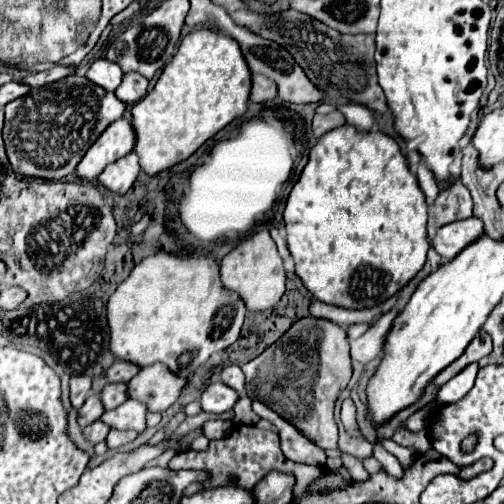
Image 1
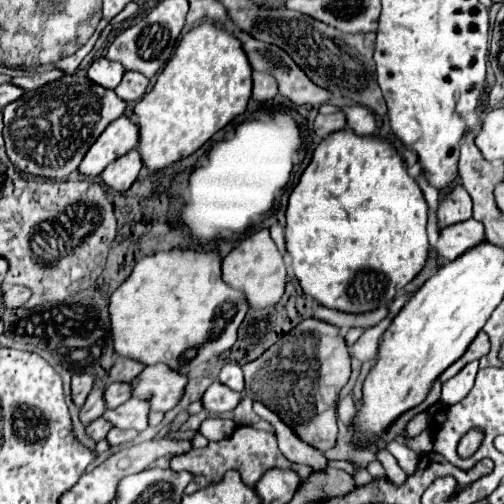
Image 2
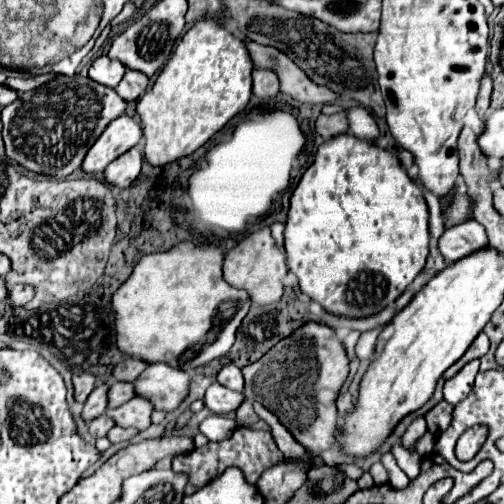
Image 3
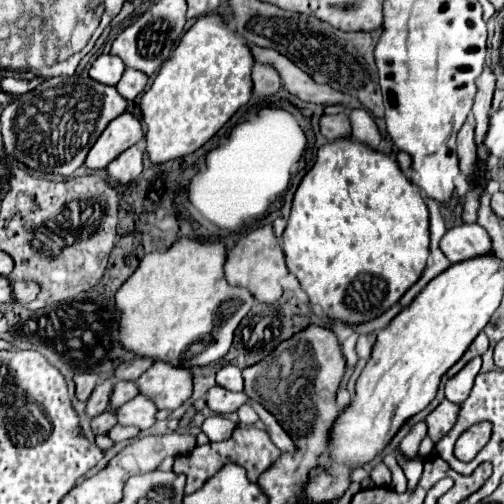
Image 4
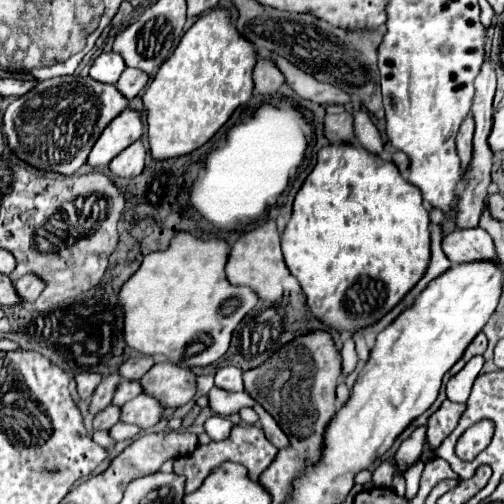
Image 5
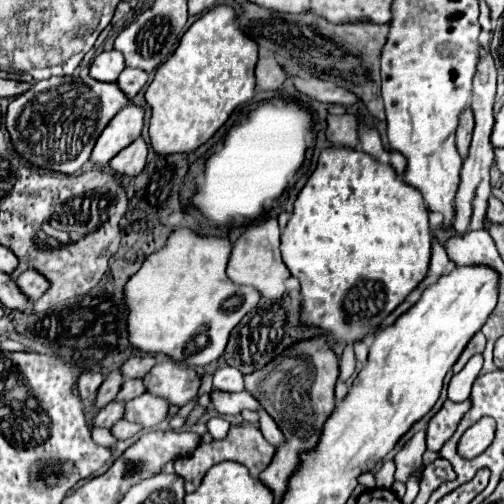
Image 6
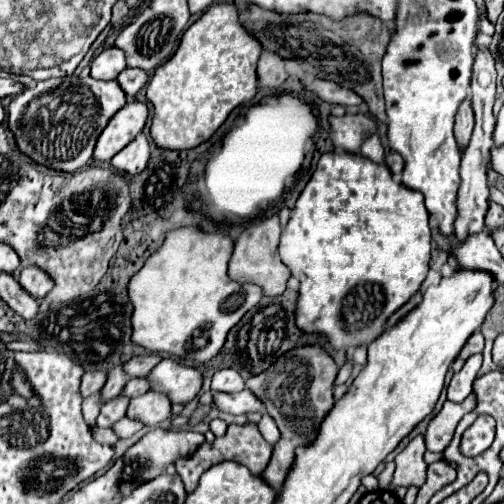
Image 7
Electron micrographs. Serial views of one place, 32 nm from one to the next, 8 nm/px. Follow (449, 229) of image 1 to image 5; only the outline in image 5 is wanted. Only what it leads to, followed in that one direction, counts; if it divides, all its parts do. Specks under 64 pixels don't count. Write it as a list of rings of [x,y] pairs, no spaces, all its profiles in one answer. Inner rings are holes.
[[[468,228],[466,232],[454,230],[442,240],[442,248],[452,264],[488,260],[488,262],[496,262],[498,266],[502,266],[490,234],[482,228]]]

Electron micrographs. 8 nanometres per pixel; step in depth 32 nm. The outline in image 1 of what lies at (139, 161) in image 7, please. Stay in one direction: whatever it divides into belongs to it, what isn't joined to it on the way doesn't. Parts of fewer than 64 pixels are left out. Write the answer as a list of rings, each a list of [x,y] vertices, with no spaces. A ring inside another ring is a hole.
[[[130,152],[124,158],[106,166],[104,172],[98,176],[98,180],[108,190],[112,190],[116,194],[126,194],[130,190],[130,186],[134,184],[138,172],[140,172],[138,156],[136,156],[136,152]]]

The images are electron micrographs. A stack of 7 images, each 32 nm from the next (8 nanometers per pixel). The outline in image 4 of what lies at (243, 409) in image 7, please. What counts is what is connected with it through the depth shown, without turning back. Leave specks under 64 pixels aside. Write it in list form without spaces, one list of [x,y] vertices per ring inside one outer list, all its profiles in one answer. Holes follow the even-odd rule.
[[[212,386],[206,394],[206,400],[208,400],[208,408],[216,414],[236,412],[240,406],[250,402],[250,398],[244,392],[228,392],[226,388],[220,386]]]

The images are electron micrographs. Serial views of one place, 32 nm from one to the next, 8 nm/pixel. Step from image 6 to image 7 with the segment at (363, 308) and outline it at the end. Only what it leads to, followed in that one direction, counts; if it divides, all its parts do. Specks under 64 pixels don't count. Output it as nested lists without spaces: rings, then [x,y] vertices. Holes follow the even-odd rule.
[[[346,152],[322,154],[318,168],[312,174],[310,182],[306,184],[304,192],[300,194],[296,208],[292,210],[292,216],[290,216],[288,224],[284,226],[282,238],[280,238],[280,258],[290,268],[292,276],[296,276],[300,280],[300,294],[298,294],[298,302],[296,302],[296,310],[294,310],[296,328],[306,334],[324,336],[326,342],[334,350],[350,350],[350,348],[366,346],[368,342],[376,340],[386,330],[386,320],[420,290],[420,286],[430,270],[430,266],[428,266],[430,252],[432,252],[432,236],[430,236],[430,226],[428,226],[428,212],[424,208],[424,198],[420,196],[420,192],[408,192],[408,188],[400,188],[400,184],[392,180],[392,174],[384,164],[374,164],[364,156],[352,156]]]

